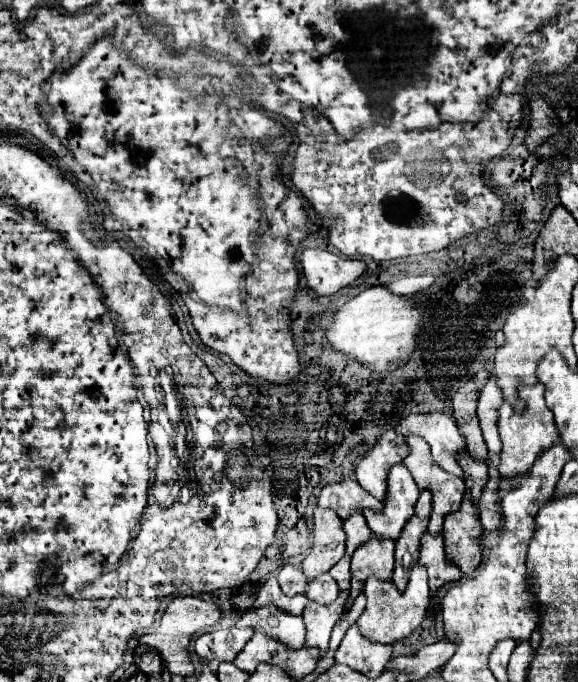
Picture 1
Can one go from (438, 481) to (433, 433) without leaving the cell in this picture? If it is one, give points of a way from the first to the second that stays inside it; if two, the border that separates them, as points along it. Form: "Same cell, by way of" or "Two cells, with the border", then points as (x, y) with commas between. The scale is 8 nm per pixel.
Two cells, with the border (406, 437), (406, 435), (417, 435), (424, 438), (430, 446), (433, 460), (445, 472), (464, 479)

